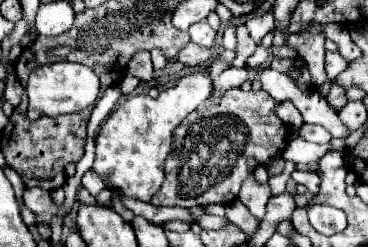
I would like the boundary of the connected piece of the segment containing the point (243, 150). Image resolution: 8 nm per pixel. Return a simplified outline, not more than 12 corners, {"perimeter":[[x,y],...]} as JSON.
{"perimeter":[[263,90],[205,100],[173,132],[151,204],[237,200],[289,126]]}

